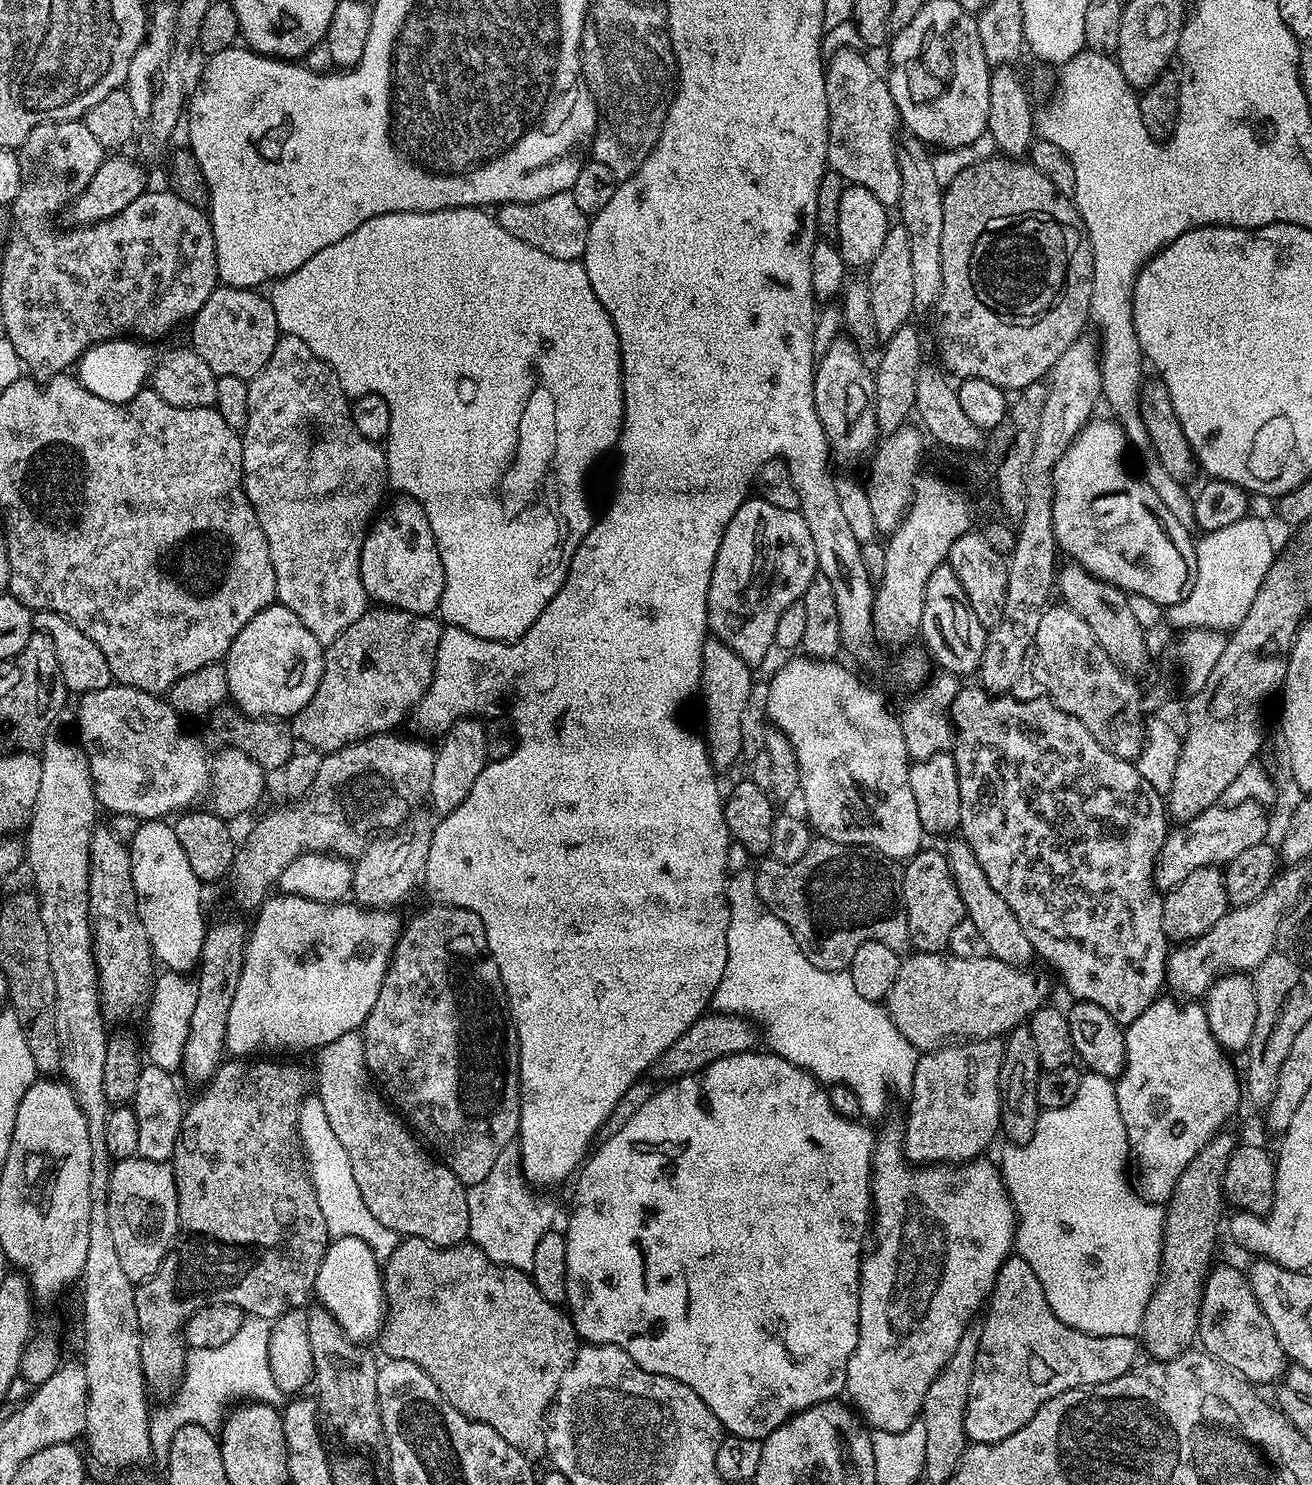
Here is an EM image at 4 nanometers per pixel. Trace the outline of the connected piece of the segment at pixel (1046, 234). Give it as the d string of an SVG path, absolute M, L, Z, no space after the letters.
M993 155L990 160L966 166L944 188L942 202L942 280L940 296L934 305L934 312L940 315L940 360L944 363L945 373L953 372L956 378L969 380L982 378L986 382L994 382L994 386L1005 390L1023 390L1031 384L1043 381L1051 373L1052 368L1062 358L1062 354L1081 337L1084 323L1090 320L1092 306L1092 283L1094 282L1094 254L1092 244L1088 241L1088 233L1084 231L1084 223L1075 203L1069 197L1054 190L1054 182L1046 178L1046 174L1038 174L1031 163L1021 162L1016 158L1005 158Z

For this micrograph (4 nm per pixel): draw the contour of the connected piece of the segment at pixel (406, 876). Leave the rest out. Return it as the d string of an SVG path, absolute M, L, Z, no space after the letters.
M413 811L399 828L373 839L355 861L350 896L361 908L391 909L415 886L416 880L418 884L430 854L434 827L433 813L420 811Z

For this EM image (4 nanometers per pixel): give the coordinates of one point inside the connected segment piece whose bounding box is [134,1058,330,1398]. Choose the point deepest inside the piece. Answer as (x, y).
(251, 1234)

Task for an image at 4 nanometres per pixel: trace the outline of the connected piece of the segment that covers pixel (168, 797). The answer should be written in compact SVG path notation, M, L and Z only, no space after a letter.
M113 682L106 690L83 693L79 700L75 735L88 756L96 802L101 809L109 808L112 814L134 814L141 822L158 820L167 817L167 812L176 814L195 805L192 803L206 792L210 784L210 752L208 756L203 742L180 725L182 718L168 705L167 699Z

